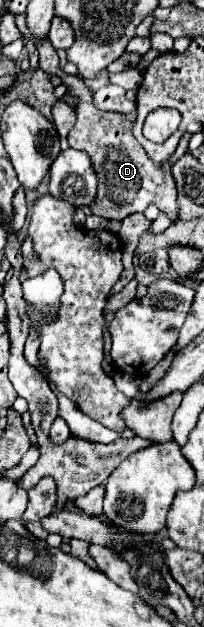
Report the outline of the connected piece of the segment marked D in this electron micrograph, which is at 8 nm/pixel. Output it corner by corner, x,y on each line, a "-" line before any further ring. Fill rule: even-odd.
16,16
18,30
36,46
40,54
40,68
46,72
52,72
62,78
64,84
68,84
68,94
74,94
80,98
80,104
76,106
78,122
68,134
68,144
76,150
84,150
98,174
98,198
90,206
92,214
102,216
106,220
124,220
128,214
134,212
134,206
150,206
156,204
160,212
164,212
172,222
178,222
178,202
176,202
176,184
172,178
172,172
166,170
168,164
160,166
148,158
140,142
132,136
132,124
136,120
136,112
130,114
118,114
118,112
102,112
94,108
92,104
92,92
82,84
80,76
68,76
58,68
58,56
52,48
50,40
32,40
32,32
28,32
26,16

